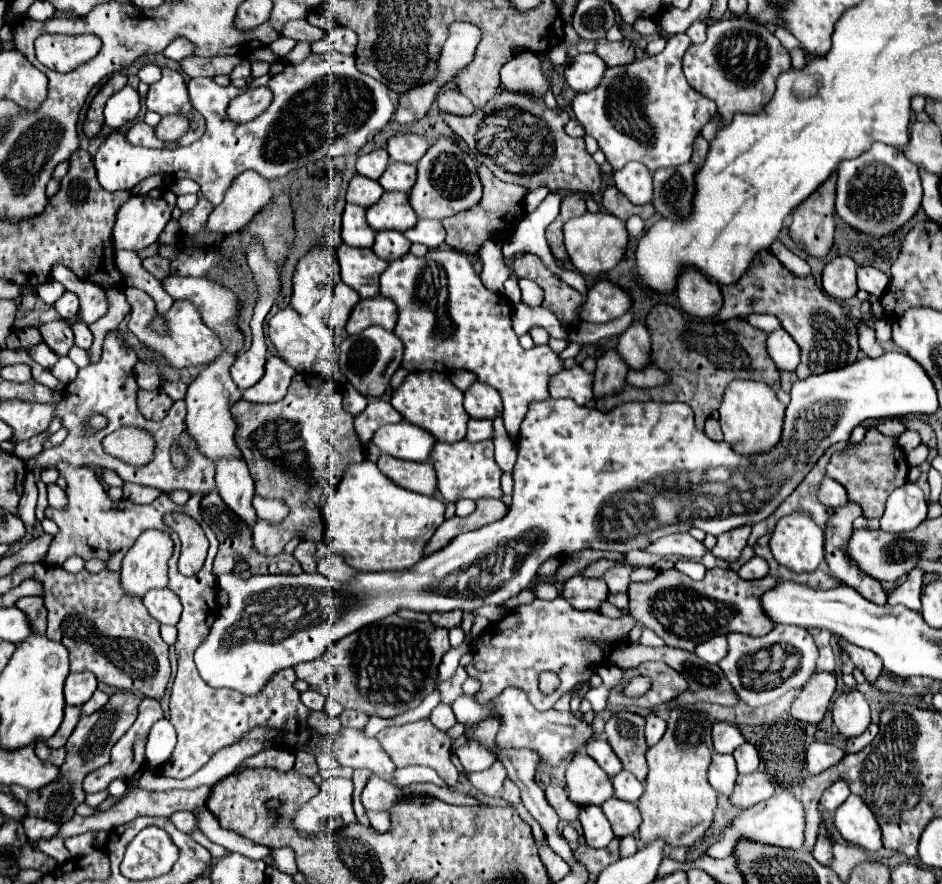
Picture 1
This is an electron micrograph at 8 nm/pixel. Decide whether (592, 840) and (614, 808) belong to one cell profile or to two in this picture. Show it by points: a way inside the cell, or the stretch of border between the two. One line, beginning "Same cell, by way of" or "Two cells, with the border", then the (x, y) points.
Two cells, with the border (601, 805), (602, 811), (605, 813), (607, 820), (609, 820), (609, 822), (611, 823), (611, 828), (615, 833), (615, 837)

